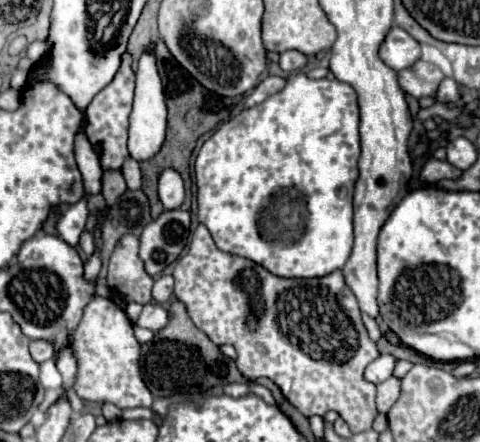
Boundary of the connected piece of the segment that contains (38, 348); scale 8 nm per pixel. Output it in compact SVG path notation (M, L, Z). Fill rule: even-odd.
M32 340L30 342L30 356L42 364L44 360L54 358L54 348L50 346L50 342L42 342L42 340Z

